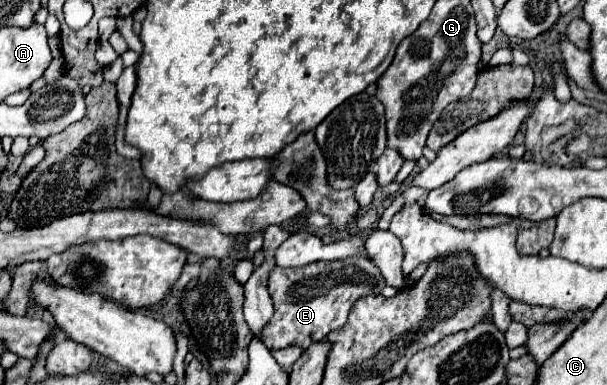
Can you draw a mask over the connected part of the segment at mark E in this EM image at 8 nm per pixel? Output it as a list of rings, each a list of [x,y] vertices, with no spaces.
[[[359,256],[357,260],[337,260],[335,264],[311,264],[309,268],[273,268],[267,280],[267,290],[275,304],[273,318],[263,328],[263,344],[267,348],[287,348],[289,344],[297,344],[301,348],[309,348],[313,342],[323,340],[329,332],[341,328],[347,320],[349,308],[353,308],[353,300],[359,300],[367,294],[381,294],[385,288],[385,280],[373,260],[365,260]]]

